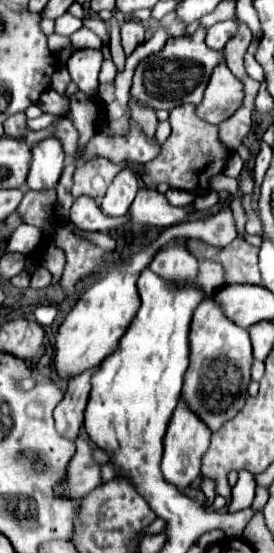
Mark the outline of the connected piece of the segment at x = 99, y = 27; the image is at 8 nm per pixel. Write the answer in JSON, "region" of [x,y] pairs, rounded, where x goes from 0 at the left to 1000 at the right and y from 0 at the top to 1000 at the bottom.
{"region":[[[310,31],[310,34],[303,34],[303,45],[325,49],[339,60],[354,60],[354,63],[376,71],[376,81],[398,81],[398,60],[391,60],[383,38],[369,38],[369,34],[354,34],[354,31]]]}

